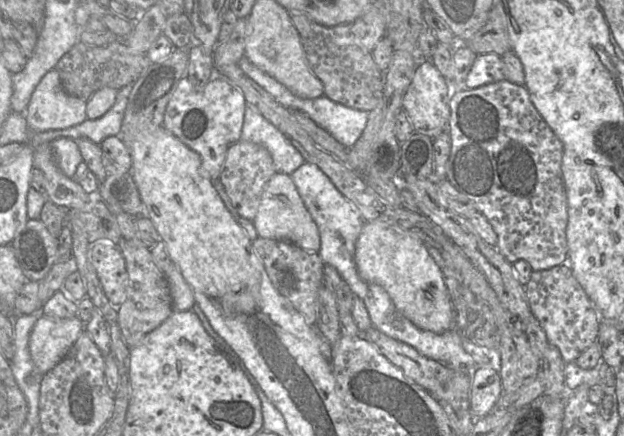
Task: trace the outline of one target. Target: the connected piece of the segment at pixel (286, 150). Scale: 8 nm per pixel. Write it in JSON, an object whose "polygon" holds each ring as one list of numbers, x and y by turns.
{"polygon":[[250,104,246,106,241,140,264,146,271,154,275,172,291,175,305,162,289,140]]}

